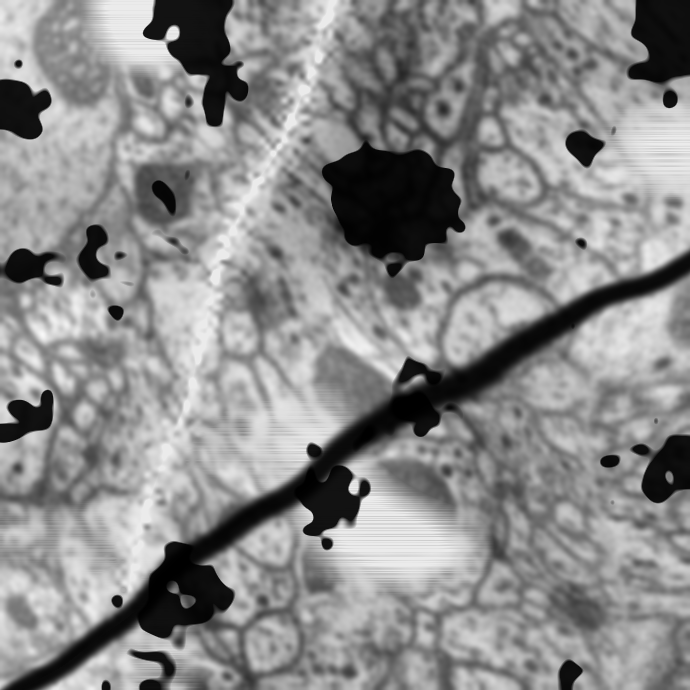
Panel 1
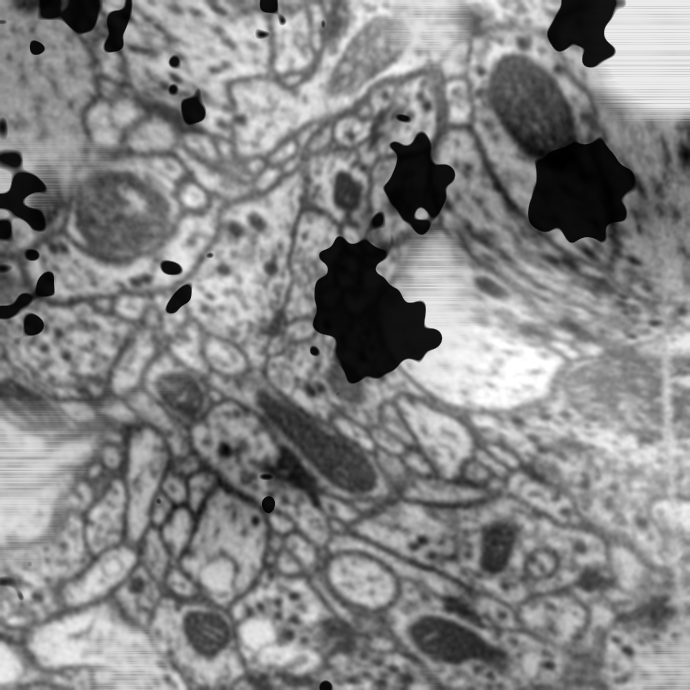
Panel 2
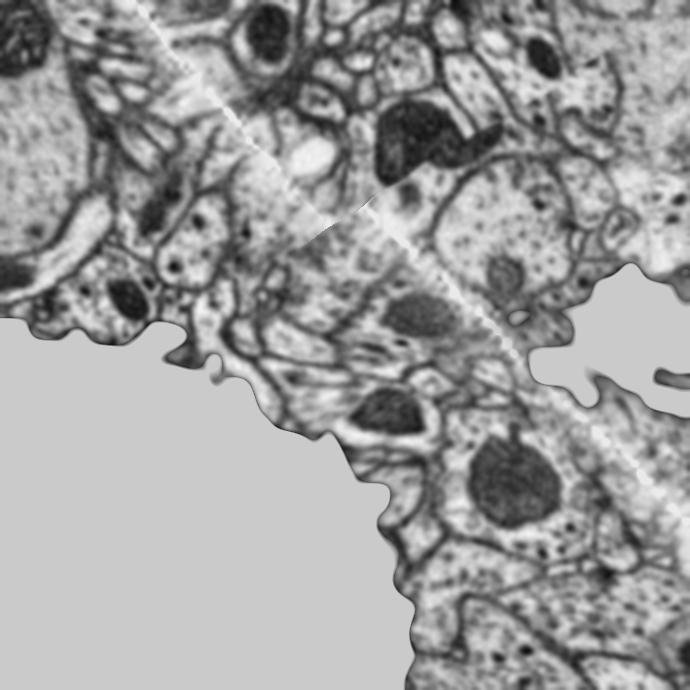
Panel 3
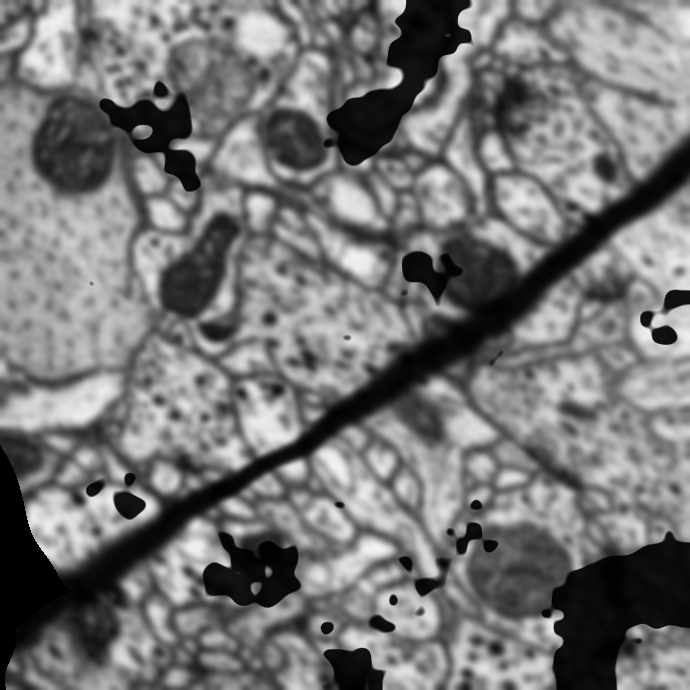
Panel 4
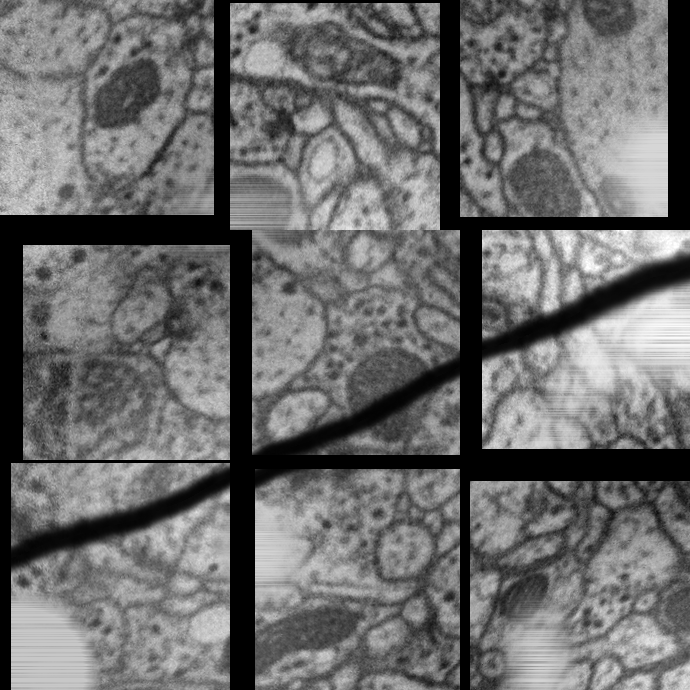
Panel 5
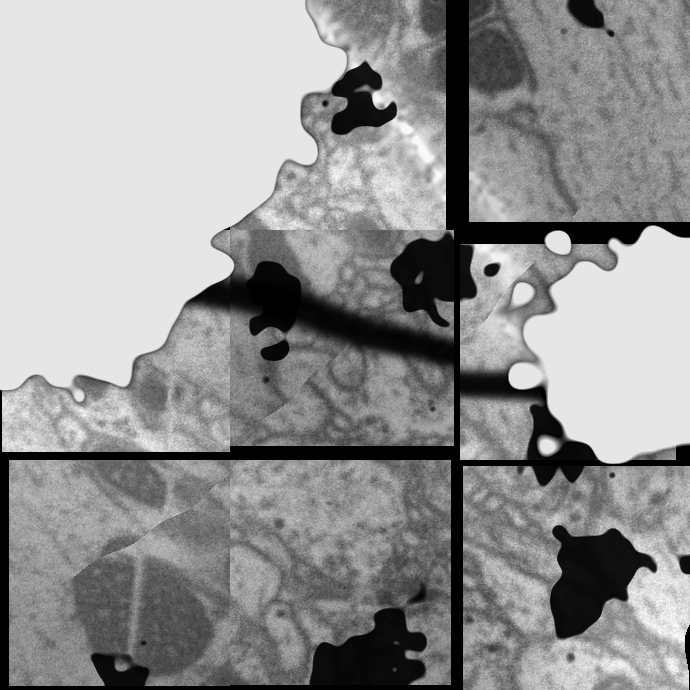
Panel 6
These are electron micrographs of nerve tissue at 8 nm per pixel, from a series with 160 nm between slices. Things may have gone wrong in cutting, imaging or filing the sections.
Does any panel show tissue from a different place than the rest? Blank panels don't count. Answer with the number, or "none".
6

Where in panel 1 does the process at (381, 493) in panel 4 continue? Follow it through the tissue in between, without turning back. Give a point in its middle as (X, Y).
(244, 417)

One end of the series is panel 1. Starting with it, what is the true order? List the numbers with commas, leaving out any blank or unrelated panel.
1, 4, 3, 5, 2

